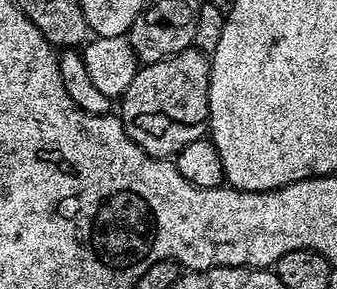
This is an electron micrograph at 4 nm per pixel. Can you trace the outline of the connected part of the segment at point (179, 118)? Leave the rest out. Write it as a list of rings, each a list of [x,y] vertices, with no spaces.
[[[198,48],[182,50],[165,60],[140,65],[137,76],[133,76],[133,84],[129,84],[118,103],[119,110],[117,106],[117,114],[123,120],[125,132],[145,153],[155,158],[170,159],[181,148],[185,148],[185,144],[193,144],[193,140],[204,137],[209,116],[210,79],[211,64],[208,55]]]

